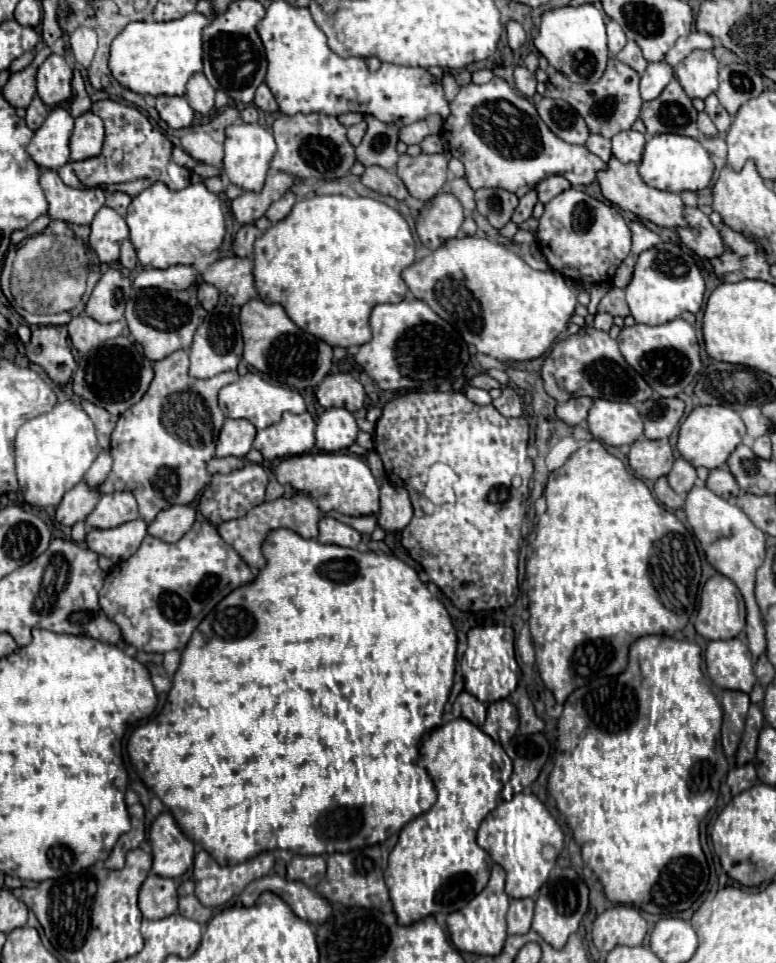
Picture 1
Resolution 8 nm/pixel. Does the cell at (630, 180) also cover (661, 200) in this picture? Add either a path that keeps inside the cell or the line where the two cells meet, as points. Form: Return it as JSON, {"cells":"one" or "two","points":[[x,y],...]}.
{"cells":"one","points":[[650,206]]}

